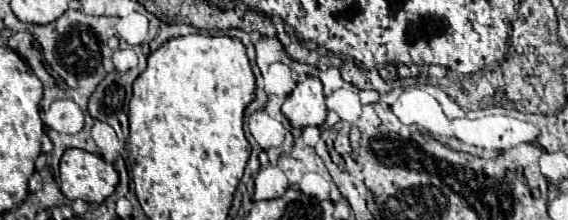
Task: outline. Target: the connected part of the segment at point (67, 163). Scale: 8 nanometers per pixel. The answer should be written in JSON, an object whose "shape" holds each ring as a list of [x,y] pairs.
{"shape":[[[67,149],[60,161],[60,180],[67,199],[103,203],[115,191],[119,175],[103,157],[83,149]]]}

